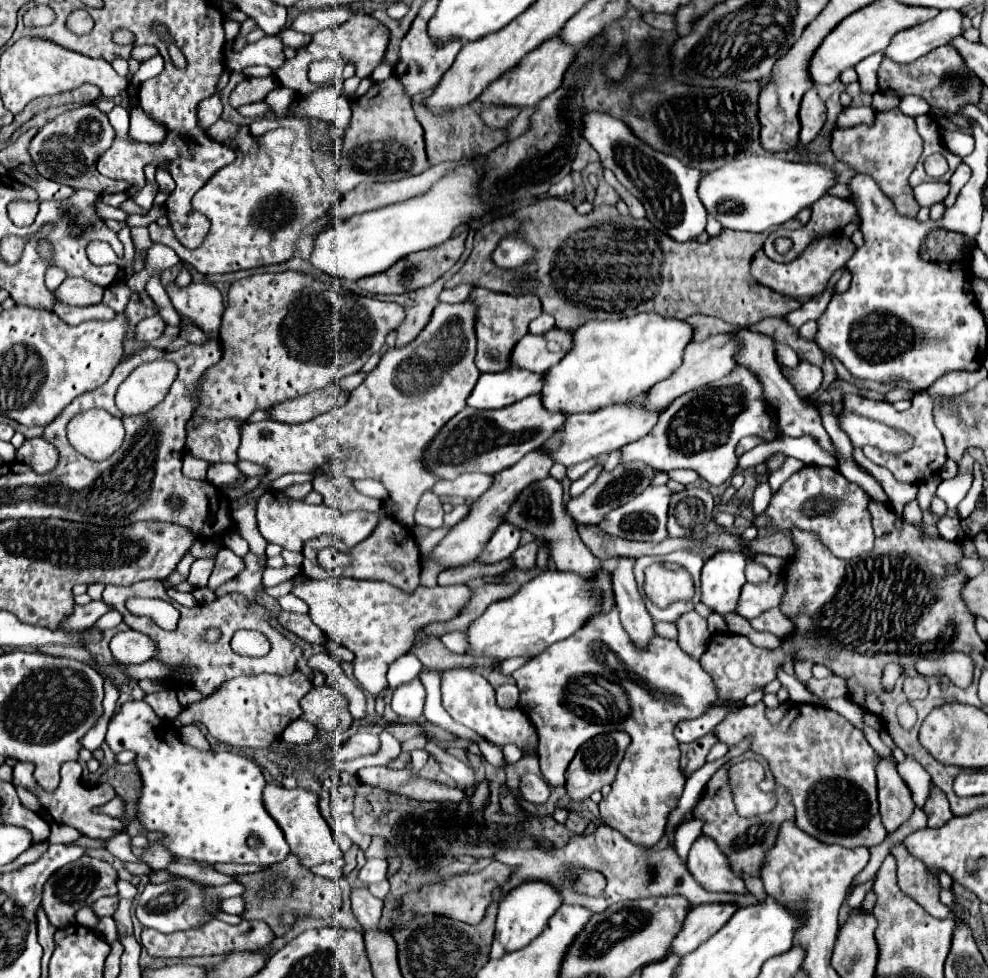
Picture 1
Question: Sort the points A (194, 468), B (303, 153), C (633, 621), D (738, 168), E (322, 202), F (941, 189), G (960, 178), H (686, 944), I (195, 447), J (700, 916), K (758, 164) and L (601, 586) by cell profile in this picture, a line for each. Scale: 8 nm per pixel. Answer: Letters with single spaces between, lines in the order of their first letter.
A
B E
C
D K
F
G
H J
I
L

